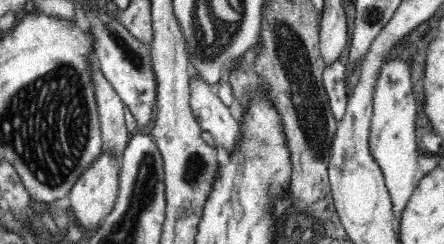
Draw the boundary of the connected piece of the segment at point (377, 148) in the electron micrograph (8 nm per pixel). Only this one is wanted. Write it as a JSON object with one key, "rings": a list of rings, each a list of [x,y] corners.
{"rings":[[[390,60],[380,72],[377,90],[373,95],[374,117],[369,130],[371,154],[377,160],[386,181],[386,187],[393,202],[393,214],[398,223],[404,205],[409,201],[420,183],[421,173],[417,170],[417,159],[421,150],[417,150],[415,120],[417,105],[413,98],[409,65],[403,61]]]}

